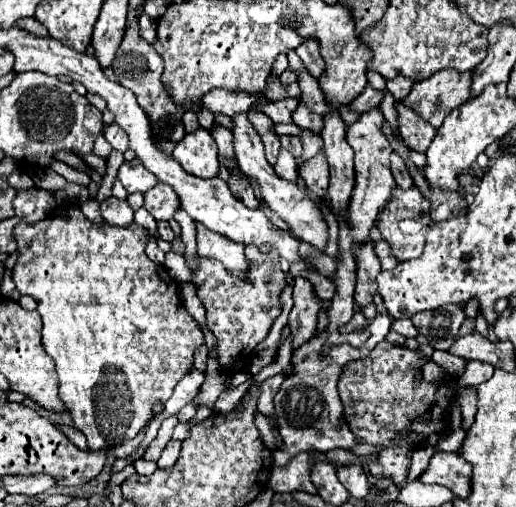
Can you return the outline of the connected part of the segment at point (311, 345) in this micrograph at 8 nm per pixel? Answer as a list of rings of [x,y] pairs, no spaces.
[[[376,315],[370,325],[370,339],[362,347],[352,345],[332,345],[328,351],[318,351],[318,337],[304,343],[300,349],[296,349],[292,357],[292,365],[296,365],[296,373],[292,377],[284,379],[282,389],[274,397],[274,409],[278,415],[278,431],[282,435],[282,447],[274,453],[274,465],[286,467],[292,457],[296,457],[302,451],[320,451],[326,453],[330,449],[342,447],[354,447],[358,441],[352,437],[352,431],[348,429],[344,417],[342,417],[342,405],[336,389],[338,375],[344,367],[344,363],[352,359],[368,357],[368,353],[376,347],[376,343],[384,341],[384,337],[390,331],[390,319],[388,315]]]

